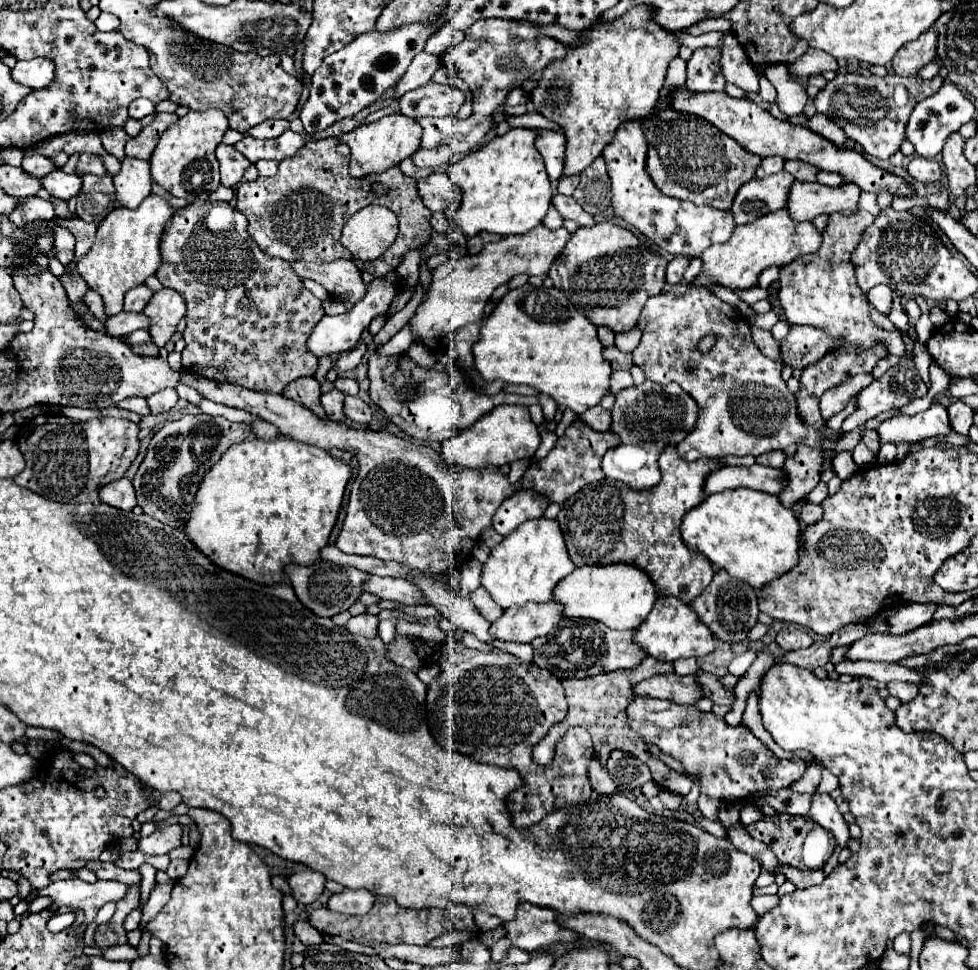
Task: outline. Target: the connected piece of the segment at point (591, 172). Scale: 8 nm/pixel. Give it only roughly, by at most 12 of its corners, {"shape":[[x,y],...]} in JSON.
{"shape":[[598,156],[582,174],[576,202],[594,214],[610,206],[610,178]]}

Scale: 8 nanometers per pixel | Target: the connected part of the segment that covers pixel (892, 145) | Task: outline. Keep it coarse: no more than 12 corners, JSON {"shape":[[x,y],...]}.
{"shape":[[838,74],[814,98],[866,154],[888,160],[914,104],[944,80]]}

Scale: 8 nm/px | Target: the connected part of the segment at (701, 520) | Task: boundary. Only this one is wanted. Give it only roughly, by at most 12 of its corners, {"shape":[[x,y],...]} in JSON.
{"shape":[[710,494],[684,516],[688,548],[754,590],[800,560],[778,496]]}

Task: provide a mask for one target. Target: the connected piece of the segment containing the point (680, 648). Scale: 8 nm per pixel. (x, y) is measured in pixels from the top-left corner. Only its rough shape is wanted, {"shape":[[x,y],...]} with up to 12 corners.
{"shape":[[672,596],[636,628],[648,656],[674,662],[714,652],[712,630]]}

